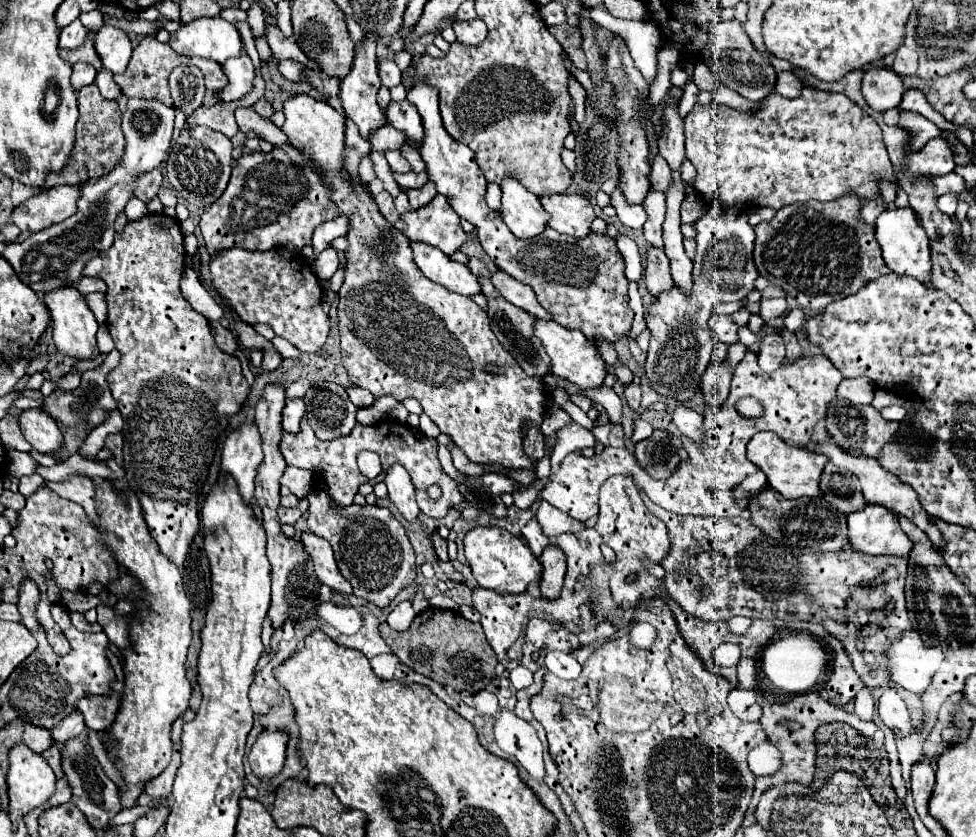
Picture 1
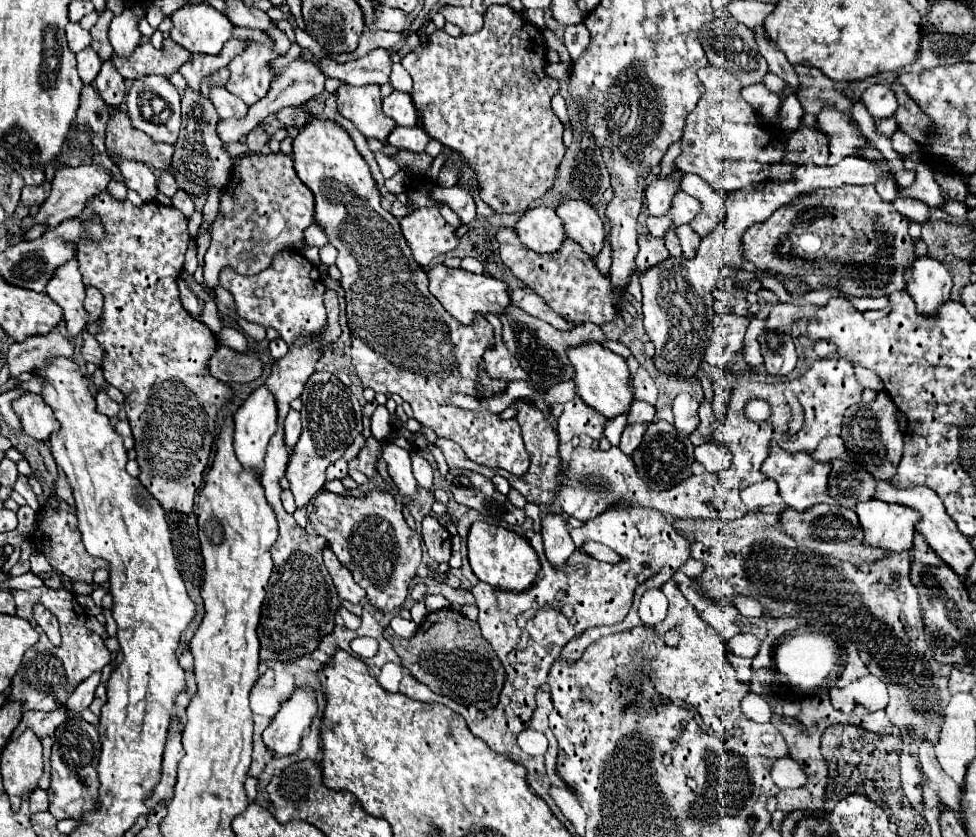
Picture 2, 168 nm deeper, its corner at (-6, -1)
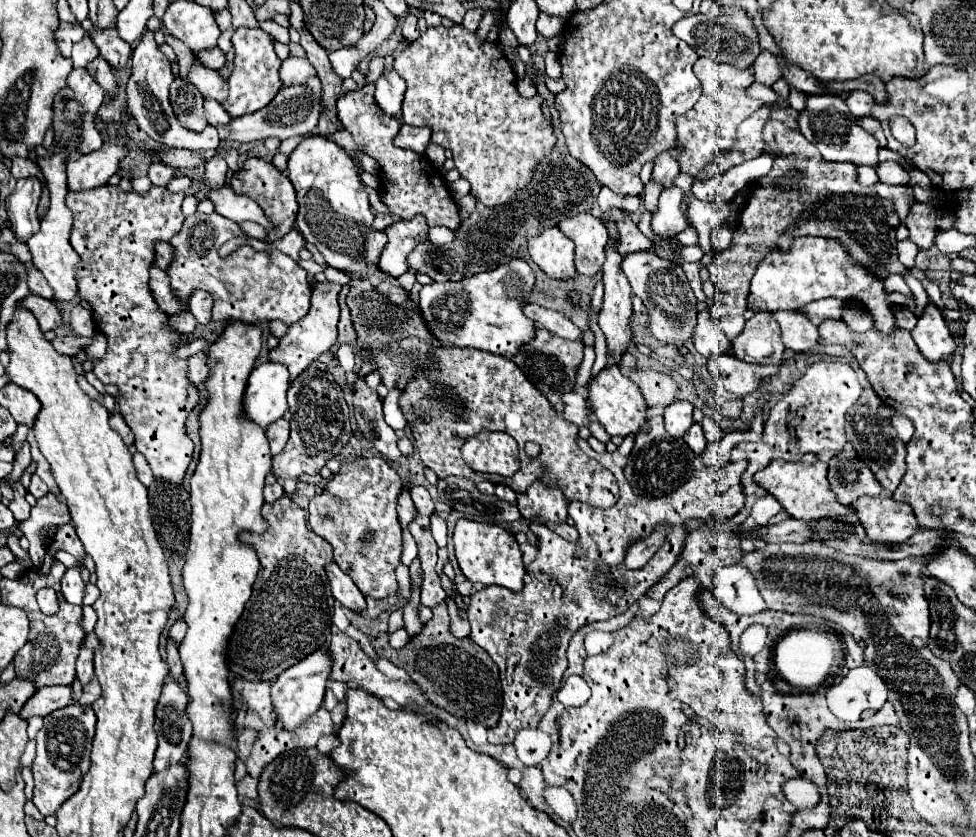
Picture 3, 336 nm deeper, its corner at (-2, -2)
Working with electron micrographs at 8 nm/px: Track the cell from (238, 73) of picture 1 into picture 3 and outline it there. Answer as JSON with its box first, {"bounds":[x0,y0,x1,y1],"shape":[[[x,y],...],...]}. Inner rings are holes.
{"bounds":[223,28,281,118],"shape":[[[237,28],[233,32],[233,48],[235,48],[235,70],[229,76],[227,84],[229,84],[229,98],[227,102],[223,102],[223,108],[239,118],[243,114],[253,114],[257,110],[261,110],[263,106],[267,106],[275,94],[281,88],[279,82],[279,66],[281,66],[281,58],[275,54],[273,50],[273,42],[271,36],[263,30],[249,30],[249,28]]]}

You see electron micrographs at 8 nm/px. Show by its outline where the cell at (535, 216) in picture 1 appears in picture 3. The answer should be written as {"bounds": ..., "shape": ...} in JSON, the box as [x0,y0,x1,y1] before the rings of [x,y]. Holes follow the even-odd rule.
{"bounds":[527,226,575,278],"shape":[[[557,226],[543,230],[539,236],[527,240],[527,250],[535,264],[549,276],[549,278],[573,278],[575,264],[573,264],[573,242],[571,238],[563,236]]]}

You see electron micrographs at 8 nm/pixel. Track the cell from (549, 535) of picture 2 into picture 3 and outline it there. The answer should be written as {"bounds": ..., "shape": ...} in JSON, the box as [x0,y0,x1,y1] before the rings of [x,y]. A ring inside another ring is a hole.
{"bounds":[517,484,567,524],"shape":[[[543,484],[529,486],[524,494],[517,494],[517,508],[527,520],[545,520],[553,524],[567,522],[567,500],[557,490],[547,490]]]}

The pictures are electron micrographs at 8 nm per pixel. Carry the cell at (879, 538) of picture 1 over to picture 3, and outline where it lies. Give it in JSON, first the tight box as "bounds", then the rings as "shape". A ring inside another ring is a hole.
{"bounds":[851,496,919,544],"shape":[[[863,496],[851,504],[871,542],[903,544],[919,530],[911,506],[893,498]]]}

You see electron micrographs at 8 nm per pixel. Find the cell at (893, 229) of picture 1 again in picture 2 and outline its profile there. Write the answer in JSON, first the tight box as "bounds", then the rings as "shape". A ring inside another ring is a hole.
{"bounds":[905,257,953,317],"shape":[[[929,257],[915,259],[913,267],[905,273],[905,281],[907,293],[913,297],[917,313],[923,313],[923,317],[939,315],[939,309],[947,303],[953,287],[949,269]]]}

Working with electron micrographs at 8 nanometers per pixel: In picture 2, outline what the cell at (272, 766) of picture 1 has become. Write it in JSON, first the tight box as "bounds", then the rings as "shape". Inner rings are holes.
{"bounds":[263,687,317,757],"shape":[[[311,687],[295,689],[291,697],[281,703],[277,715],[273,717],[273,721],[263,733],[263,741],[267,749],[279,757],[295,753],[315,713],[317,713],[315,691]]]}

